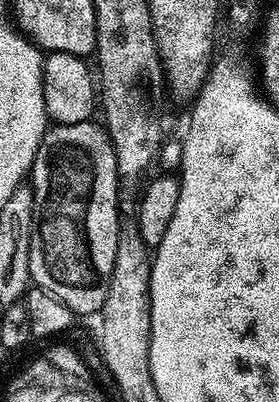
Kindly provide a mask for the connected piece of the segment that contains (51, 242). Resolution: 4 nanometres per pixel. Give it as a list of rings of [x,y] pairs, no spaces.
[[[91,119],[77,124],[57,123],[44,133],[32,163],[30,187],[34,198],[34,244],[30,250],[31,283],[57,296],[73,314],[99,313],[106,302],[110,278],[114,274],[114,254],[118,254],[120,206],[116,152],[107,131]]]

